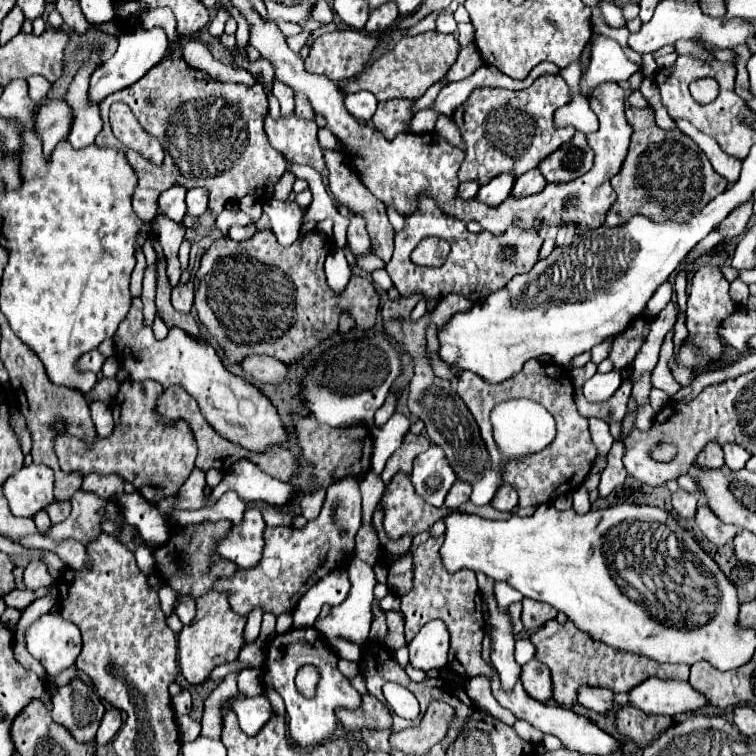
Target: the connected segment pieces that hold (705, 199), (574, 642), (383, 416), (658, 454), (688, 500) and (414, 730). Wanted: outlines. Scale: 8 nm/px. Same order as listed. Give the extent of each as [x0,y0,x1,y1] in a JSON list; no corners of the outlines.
[[604,107,728,227],[530,621,690,707],[376,393,396,427],[650,443,676,461],[672,489,700,519],[390,701,454,755]]

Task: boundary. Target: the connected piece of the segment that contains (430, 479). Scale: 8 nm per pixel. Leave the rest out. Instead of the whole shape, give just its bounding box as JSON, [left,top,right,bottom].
[410,445,456,507]

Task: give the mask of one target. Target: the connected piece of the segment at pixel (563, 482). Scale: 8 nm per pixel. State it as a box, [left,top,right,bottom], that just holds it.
[458,359,596,507]

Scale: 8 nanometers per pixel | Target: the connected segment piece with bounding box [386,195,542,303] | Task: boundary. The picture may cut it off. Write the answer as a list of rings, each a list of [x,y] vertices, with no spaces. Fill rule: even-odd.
[[[420,195],[416,209],[410,215],[406,215],[404,229],[396,231],[396,237],[394,237],[396,249],[394,249],[392,259],[386,263],[386,271],[400,295],[410,295],[410,293],[420,291],[426,299],[442,299],[450,293],[458,293],[470,299],[472,303],[476,303],[476,301],[482,301],[488,293],[502,289],[514,275],[528,273],[534,267],[534,263],[538,261],[540,245],[542,245],[542,237],[538,235],[538,231],[540,229],[520,233],[520,229],[508,229],[504,237],[492,237],[492,233],[486,233],[486,231],[480,235],[474,235],[466,229],[466,223],[446,215],[434,203],[434,199]],[[430,235],[446,239],[452,247],[446,263],[438,269],[418,267],[410,261],[410,253],[416,249],[416,245],[424,237],[430,237]],[[506,247],[516,247],[514,257],[504,259],[502,253]]]

